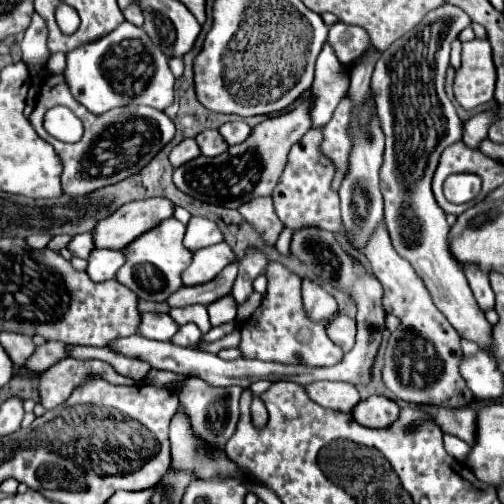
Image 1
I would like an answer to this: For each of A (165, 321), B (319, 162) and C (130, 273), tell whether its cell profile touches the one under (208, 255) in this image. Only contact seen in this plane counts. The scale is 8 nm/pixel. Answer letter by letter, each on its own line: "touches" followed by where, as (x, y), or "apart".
A: apart
B: apart
C: touches (184, 269)

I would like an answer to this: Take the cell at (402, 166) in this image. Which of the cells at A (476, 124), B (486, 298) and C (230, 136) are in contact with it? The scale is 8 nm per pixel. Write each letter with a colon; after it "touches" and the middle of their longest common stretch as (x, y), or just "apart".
A: touches (462, 130)
B: touches (471, 291)
C: apart

